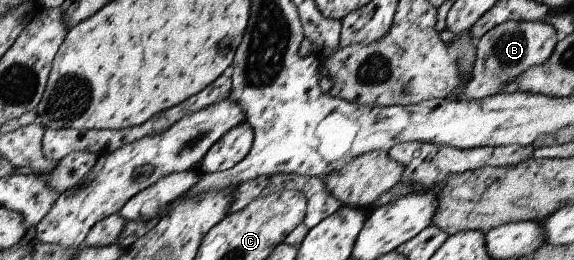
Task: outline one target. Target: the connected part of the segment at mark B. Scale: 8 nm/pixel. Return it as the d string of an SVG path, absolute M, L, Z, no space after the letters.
M545 20L506 21L495 26L475 42L477 59L473 66L474 72L465 90L456 98L469 101L517 90L514 85L515 79L531 66L545 63L554 52L558 41L556 29Z

